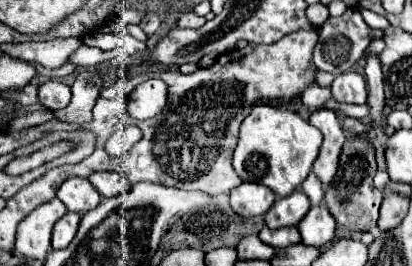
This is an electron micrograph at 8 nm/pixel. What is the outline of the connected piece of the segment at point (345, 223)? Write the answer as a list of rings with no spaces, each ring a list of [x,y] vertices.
[[[366,139],[346,141],[340,153],[340,165],[334,181],[328,185],[324,201],[330,209],[330,215],[334,215],[336,223],[348,231],[372,231],[378,221],[378,209],[382,203],[382,191],[374,187],[372,177],[376,173],[376,159],[374,149]]]

